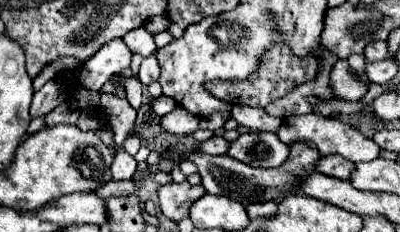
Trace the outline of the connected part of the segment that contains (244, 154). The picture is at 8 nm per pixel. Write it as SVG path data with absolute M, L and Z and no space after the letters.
M244 133L234 139L226 151L232 159L238 159L252 167L280 167L290 153L290 145L282 143L276 133Z

